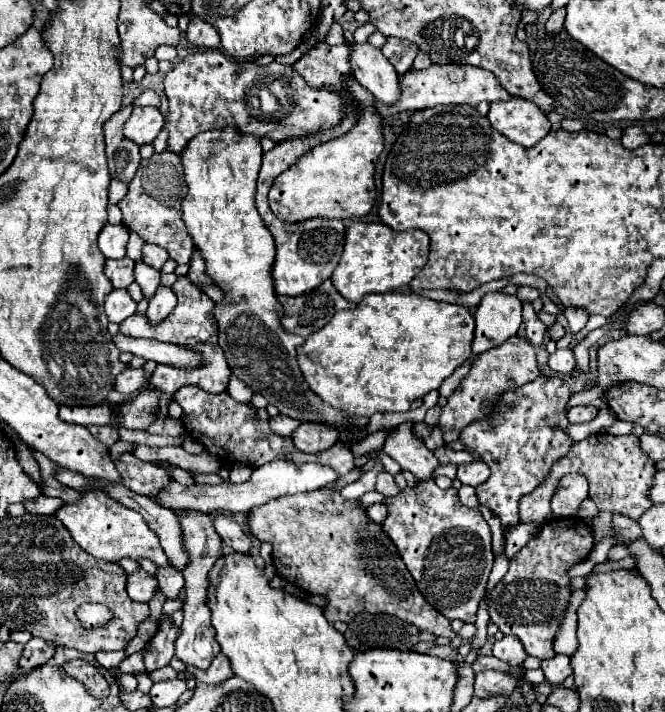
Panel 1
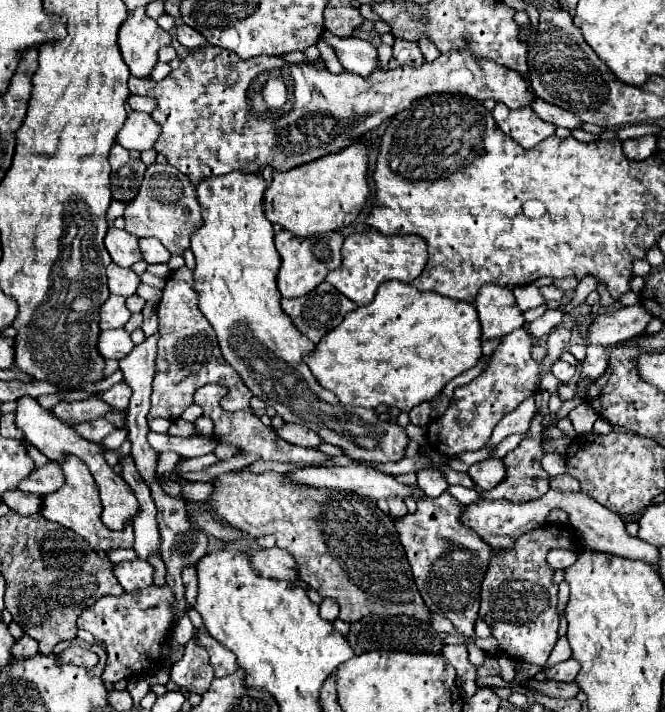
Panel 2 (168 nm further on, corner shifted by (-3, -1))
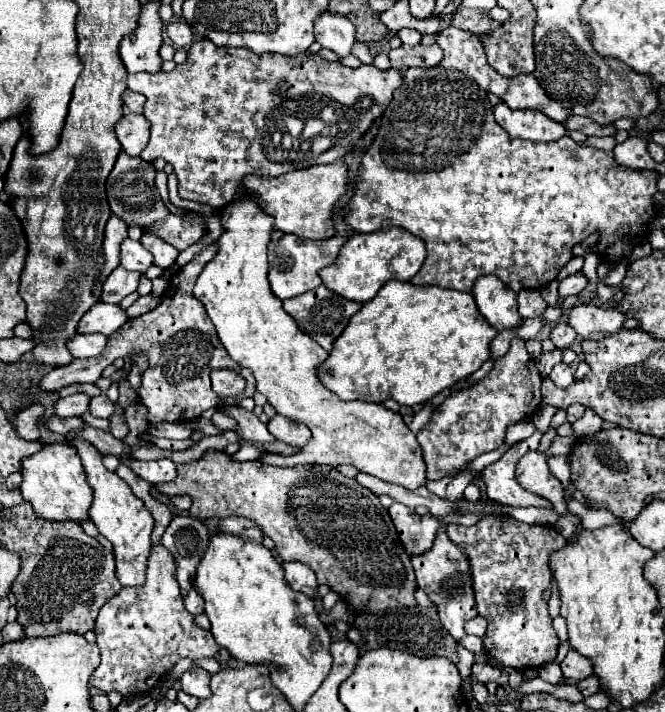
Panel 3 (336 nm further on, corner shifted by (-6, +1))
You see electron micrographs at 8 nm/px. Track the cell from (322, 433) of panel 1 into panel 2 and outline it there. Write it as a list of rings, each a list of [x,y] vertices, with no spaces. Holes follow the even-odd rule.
[[[283,424],[281,428],[275,430],[277,436],[285,442],[291,442],[295,446],[305,446],[305,448],[317,448],[321,444],[321,438],[309,430],[307,426],[301,424]]]

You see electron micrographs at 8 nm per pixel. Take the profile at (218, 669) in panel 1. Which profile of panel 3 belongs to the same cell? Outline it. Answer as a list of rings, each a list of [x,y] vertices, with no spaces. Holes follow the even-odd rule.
[[[160,544],[150,554],[144,586],[122,588],[110,598],[98,612],[94,632],[102,662],[90,676],[90,686],[100,688],[104,694],[112,690],[118,690],[122,696],[148,694],[180,658],[214,658],[222,668],[230,668],[230,652],[216,644],[210,630],[198,628],[194,616],[186,612],[180,586],[174,580],[174,560]]]

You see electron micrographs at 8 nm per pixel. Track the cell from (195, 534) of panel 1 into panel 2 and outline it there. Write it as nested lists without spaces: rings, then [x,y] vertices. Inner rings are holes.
[[[195,638],[185,646],[183,658],[173,664],[171,680],[189,694],[205,694],[213,680],[213,668],[209,664],[207,650],[195,644]]]

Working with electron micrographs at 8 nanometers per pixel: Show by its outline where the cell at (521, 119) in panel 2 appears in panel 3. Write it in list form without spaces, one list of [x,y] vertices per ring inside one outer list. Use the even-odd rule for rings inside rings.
[[[504,102],[494,106],[496,122],[512,136],[532,142],[552,142],[566,136],[566,128],[560,122],[546,118],[536,110],[510,110]]]

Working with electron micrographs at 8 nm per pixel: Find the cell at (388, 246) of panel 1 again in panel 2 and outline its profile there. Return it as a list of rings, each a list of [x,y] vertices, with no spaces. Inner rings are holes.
[[[369,230],[365,234],[353,234],[345,238],[341,256],[341,266],[327,274],[325,280],[355,304],[369,304],[379,284],[387,280],[413,282],[423,272],[427,264],[427,244],[419,236],[385,236],[377,230]]]

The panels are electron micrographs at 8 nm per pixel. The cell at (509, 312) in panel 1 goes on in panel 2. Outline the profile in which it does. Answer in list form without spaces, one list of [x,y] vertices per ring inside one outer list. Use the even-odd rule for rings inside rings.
[[[483,286],[475,298],[475,308],[479,312],[483,340],[505,336],[525,324],[513,292],[503,286]]]

